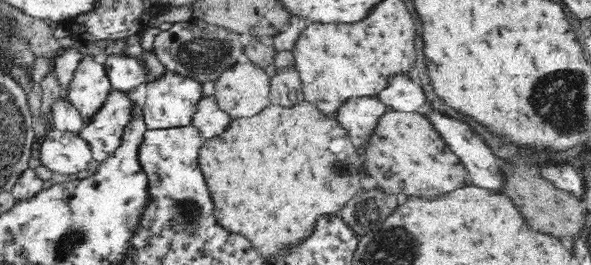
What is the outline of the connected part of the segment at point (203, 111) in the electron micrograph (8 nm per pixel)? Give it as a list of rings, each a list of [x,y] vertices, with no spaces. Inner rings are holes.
[[[205,96],[199,106],[200,110],[194,116],[193,125],[200,131],[205,140],[221,137],[232,124],[232,118],[221,110],[214,96]]]

